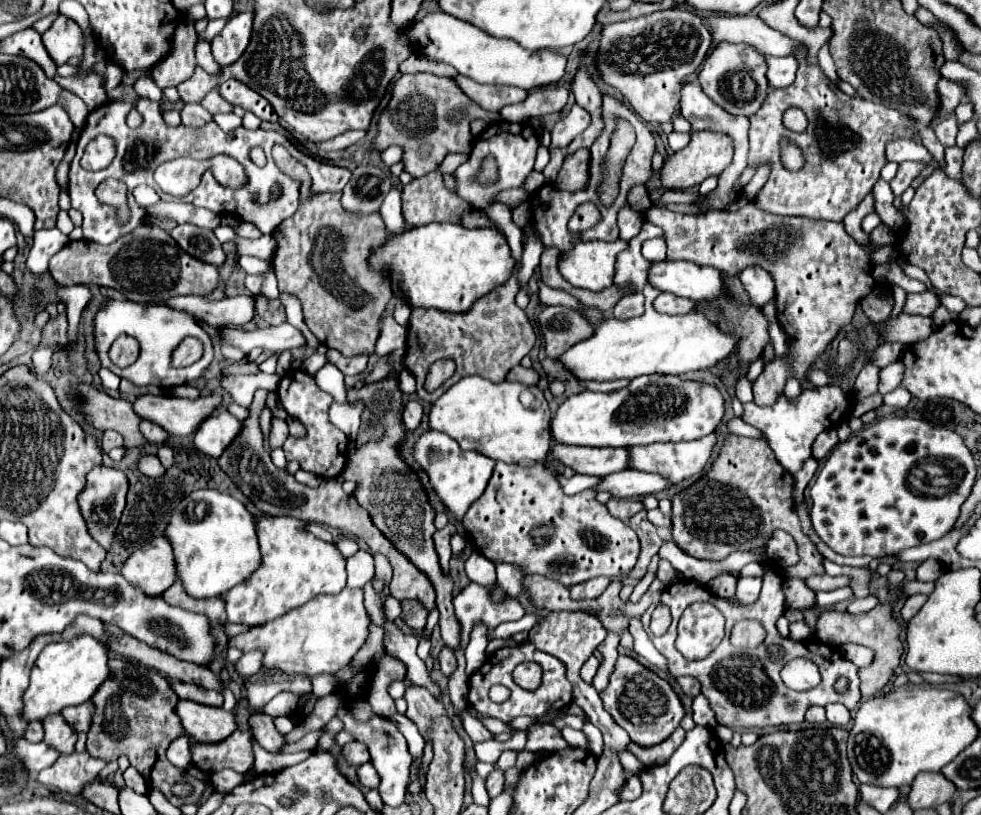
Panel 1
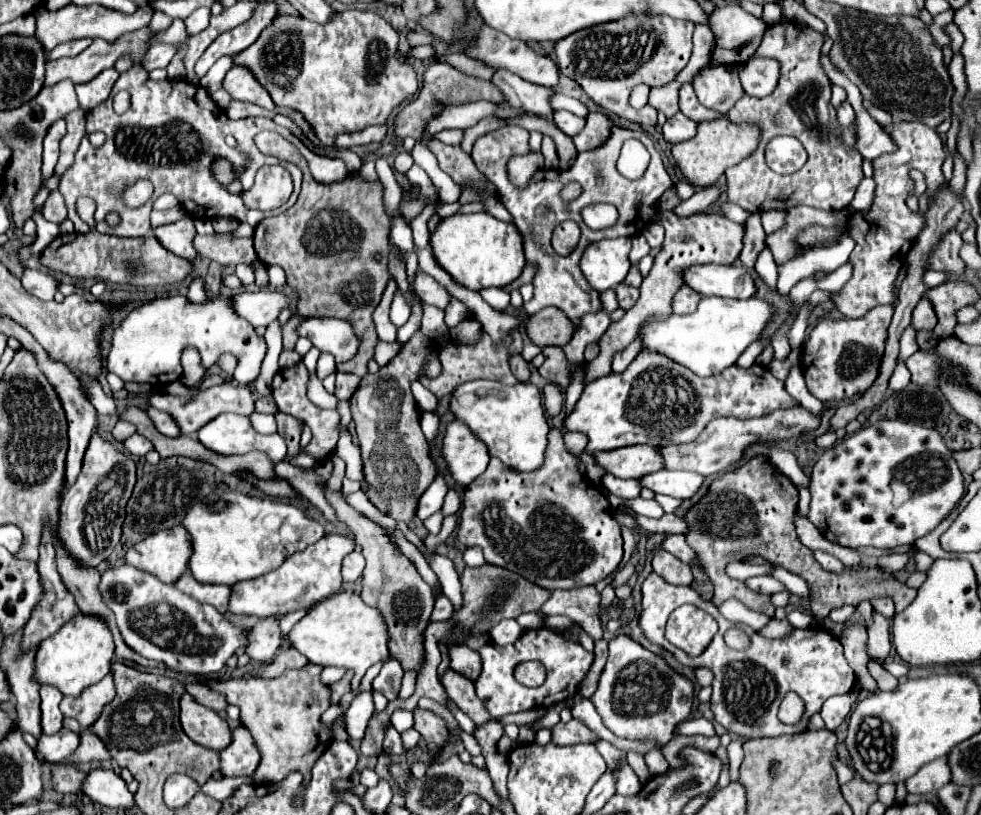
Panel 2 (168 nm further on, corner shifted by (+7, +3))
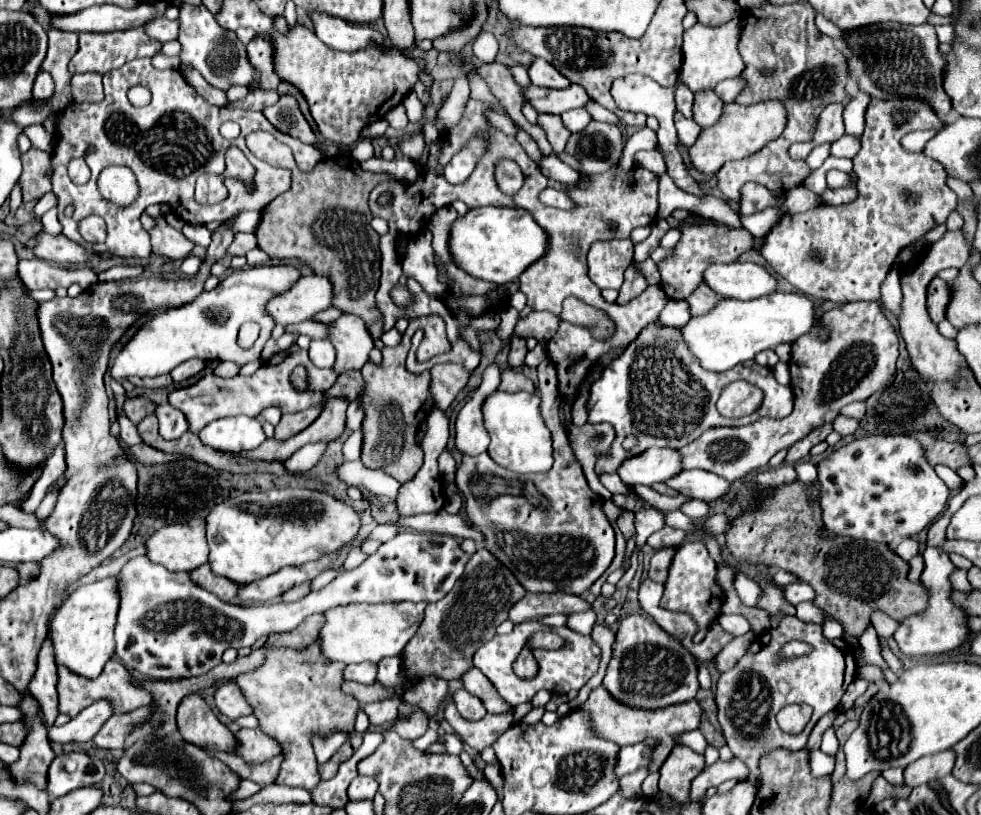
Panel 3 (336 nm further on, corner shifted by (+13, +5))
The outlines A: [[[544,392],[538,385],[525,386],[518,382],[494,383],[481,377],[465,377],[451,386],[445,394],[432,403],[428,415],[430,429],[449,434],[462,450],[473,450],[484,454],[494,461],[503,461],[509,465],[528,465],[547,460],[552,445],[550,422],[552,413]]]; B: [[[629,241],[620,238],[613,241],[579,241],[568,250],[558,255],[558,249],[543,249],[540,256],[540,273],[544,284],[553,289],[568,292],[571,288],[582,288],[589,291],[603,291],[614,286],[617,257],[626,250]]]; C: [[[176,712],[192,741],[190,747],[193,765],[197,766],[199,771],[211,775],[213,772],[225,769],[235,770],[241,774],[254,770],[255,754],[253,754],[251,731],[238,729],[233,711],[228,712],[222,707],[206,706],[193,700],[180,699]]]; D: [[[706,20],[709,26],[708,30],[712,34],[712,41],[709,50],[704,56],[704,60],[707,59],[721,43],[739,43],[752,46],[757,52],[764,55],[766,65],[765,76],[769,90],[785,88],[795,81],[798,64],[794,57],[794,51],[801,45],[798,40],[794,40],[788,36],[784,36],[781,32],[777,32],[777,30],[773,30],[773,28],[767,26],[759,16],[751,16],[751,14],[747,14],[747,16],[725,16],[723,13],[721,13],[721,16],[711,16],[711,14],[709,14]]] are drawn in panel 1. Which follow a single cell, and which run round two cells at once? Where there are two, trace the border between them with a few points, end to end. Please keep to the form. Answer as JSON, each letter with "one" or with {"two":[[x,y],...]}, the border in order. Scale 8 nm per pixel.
{"A":"one","B":{"two":[[559,256],[558,271],[573,286]]},"C":{"two":[[238,729],[235,729],[227,737],[215,743],[192,742]]},"D":{"two":[[763,54],[778,56],[793,56]]}}

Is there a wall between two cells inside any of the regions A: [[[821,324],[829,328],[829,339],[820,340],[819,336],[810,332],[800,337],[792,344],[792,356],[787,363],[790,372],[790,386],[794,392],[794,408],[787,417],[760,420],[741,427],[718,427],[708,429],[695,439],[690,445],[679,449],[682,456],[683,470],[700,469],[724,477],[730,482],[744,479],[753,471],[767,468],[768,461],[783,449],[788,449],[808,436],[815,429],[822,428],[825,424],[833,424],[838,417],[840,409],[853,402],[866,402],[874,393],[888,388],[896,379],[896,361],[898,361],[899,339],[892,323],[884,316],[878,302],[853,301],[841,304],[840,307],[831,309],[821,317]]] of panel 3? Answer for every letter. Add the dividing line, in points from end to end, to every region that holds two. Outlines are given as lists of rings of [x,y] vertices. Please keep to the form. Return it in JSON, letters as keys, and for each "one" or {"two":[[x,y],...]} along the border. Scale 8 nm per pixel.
{"A":"one"}

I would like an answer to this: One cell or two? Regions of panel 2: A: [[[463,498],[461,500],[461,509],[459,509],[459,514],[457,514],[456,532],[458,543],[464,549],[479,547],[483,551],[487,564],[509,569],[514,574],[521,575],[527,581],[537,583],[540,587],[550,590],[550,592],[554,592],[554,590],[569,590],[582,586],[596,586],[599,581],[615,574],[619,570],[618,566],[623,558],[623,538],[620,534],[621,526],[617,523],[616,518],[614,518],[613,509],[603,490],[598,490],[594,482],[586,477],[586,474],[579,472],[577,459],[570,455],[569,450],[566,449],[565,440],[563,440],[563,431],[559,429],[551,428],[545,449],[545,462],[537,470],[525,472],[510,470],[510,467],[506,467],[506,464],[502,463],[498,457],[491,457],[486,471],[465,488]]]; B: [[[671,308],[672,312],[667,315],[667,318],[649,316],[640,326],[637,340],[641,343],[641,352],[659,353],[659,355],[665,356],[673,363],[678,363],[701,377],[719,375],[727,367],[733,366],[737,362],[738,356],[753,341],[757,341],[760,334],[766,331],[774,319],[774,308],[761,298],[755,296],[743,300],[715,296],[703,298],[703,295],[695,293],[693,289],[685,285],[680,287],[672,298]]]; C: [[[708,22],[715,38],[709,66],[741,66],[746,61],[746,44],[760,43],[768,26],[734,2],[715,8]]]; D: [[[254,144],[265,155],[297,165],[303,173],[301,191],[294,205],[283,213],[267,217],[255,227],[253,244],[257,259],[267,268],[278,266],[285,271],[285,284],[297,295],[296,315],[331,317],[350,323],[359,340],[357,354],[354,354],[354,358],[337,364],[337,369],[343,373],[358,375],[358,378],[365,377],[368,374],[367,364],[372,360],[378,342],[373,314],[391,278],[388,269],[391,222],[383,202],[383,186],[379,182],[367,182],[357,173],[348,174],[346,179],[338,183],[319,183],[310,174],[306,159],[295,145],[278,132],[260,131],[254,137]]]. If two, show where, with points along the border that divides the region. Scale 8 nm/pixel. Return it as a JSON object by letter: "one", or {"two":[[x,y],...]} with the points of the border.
{"A":"one","B":{"two":[[702,297],[697,302],[696,307],[689,313],[672,312]]},"C":"one","D":"one"}

